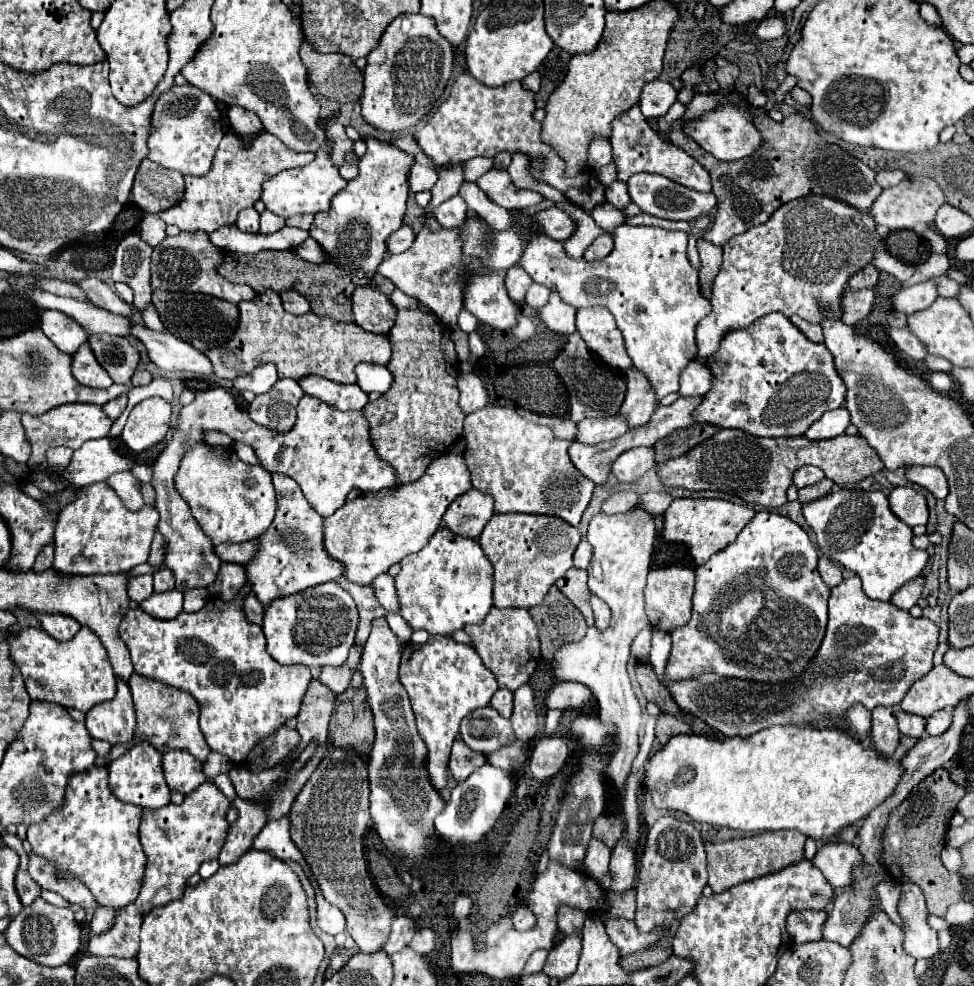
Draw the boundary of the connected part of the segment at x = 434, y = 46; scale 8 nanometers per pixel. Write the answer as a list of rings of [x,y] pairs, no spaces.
[[[405,13],[395,17],[377,47],[367,55],[365,91],[361,97],[361,115],[367,123],[389,131],[411,131],[441,97],[455,61],[455,47],[437,31],[433,17]]]

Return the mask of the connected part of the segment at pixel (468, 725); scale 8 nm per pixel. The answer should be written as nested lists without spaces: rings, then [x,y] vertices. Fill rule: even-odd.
[[[489,705],[471,711],[461,721],[461,739],[479,753],[493,753],[517,741],[511,723]]]

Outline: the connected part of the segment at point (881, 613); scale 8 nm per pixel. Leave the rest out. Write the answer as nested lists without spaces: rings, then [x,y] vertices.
[[[847,577],[831,589],[829,625],[821,651],[805,677],[791,689],[757,685],[753,681],[737,681],[705,673],[701,677],[669,683],[671,695],[683,711],[701,715],[715,731],[727,737],[747,737],[775,723],[803,725],[817,721],[817,727],[827,725],[827,715],[839,717],[853,703],[863,703],[867,709],[877,705],[899,705],[907,689],[933,667],[939,627],[925,617],[911,617],[909,611],[895,607],[889,601],[875,601],[861,589],[859,577]]]

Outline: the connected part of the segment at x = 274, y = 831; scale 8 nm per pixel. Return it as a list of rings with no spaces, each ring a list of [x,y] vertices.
[[[289,817],[269,821],[263,827],[263,831],[259,831],[257,839],[253,841],[253,849],[269,851],[281,861],[301,863],[301,859],[303,859],[303,853],[297,849],[297,845],[291,839],[291,821],[289,821]]]

